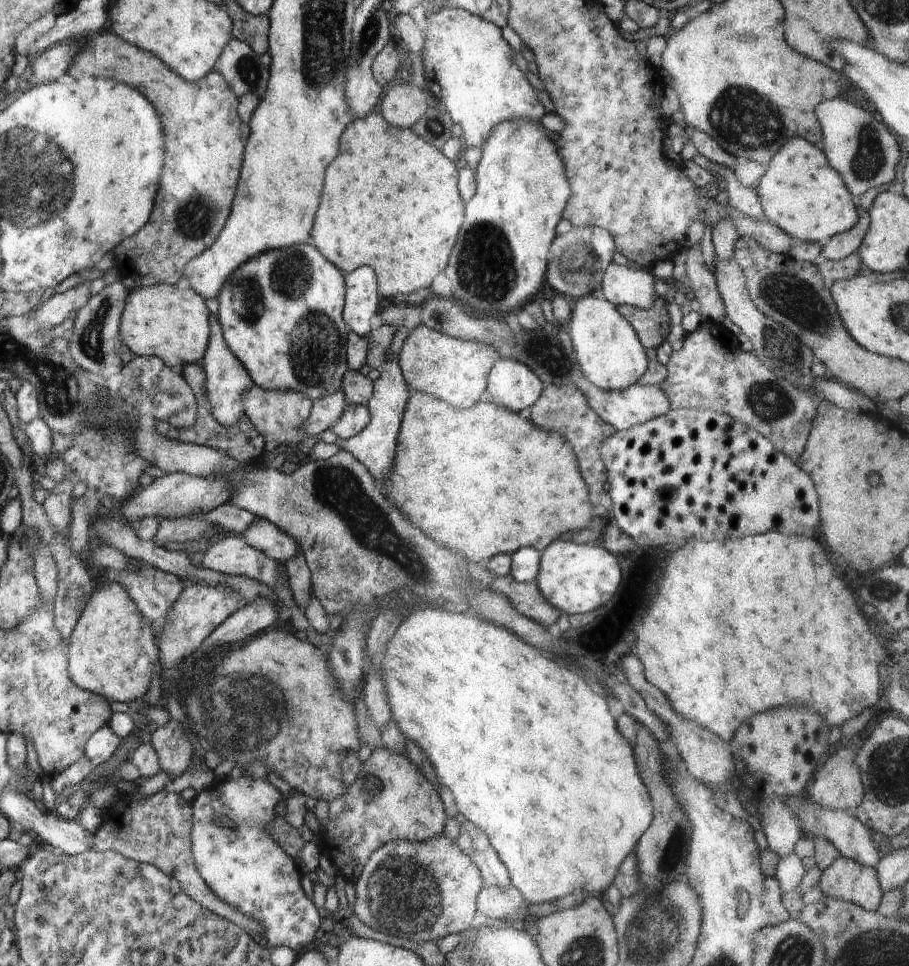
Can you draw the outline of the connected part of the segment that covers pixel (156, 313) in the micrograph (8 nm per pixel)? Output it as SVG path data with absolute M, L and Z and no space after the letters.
M155 283L129 290L120 320L120 338L141 357L158 357L171 369L201 363L210 340L208 311L205 299L190 286Z

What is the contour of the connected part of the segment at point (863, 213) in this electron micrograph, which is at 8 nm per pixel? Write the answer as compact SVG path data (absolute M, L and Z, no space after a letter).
M859 203L856 204L856 210L858 222L850 230L829 238L822 246L820 260L840 260L859 250L871 220L869 210L862 208Z

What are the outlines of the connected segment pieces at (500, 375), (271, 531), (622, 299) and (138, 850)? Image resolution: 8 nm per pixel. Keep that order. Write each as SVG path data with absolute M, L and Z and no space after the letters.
M497 359L487 378L490 400L514 412L532 406L544 388L544 383L535 372L512 359Z
M254 518L254 522L242 532L244 542L259 550L272 560L285 563L296 556L299 545L289 534L282 532L275 524L265 518Z
M612 262L607 266L604 272L598 293L615 306L626 305L636 308L650 308L650 306L657 304L658 301L657 293L654 291L655 279L650 270L637 270L626 265L617 265Z
M138 786L131 792L119 792L112 804L103 811L102 824L91 839L91 848L96 851L116 850L124 858L140 863L148 863L159 868L164 874L172 876L184 889L184 892L208 910L223 919L229 920L252 932L262 933L262 926L240 910L222 902L210 887L202 880L191 851L191 828L193 825L191 803L182 798L181 793L158 791L150 796L143 796Z

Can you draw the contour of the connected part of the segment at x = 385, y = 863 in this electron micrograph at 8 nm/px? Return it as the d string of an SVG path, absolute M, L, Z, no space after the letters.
M444 834L423 842L386 842L370 855L354 885L354 914L360 922L418 943L439 943L448 934L464 934L471 928L477 896L484 888L476 864Z

